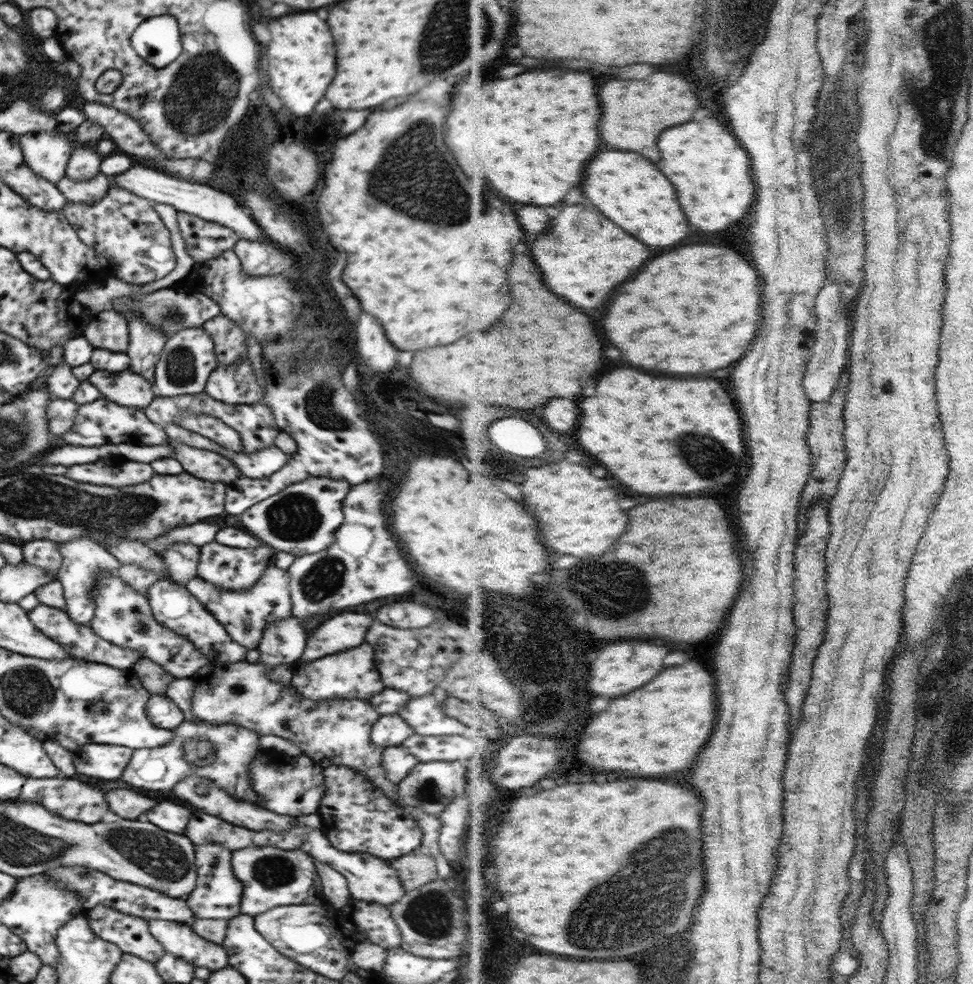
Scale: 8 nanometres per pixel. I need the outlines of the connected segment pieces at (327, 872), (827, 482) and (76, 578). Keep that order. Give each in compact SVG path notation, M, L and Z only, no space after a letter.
M319 860L315 861L315 869L321 880L322 895L326 902L341 910L346 903L349 903L349 899L352 897L346 877L334 870L329 864L324 864Z
M845 372L842 375L840 388L838 387L832 398L826 402L813 404L812 423L809 430L810 446L813 447L814 470L813 476L810 477L809 485L806 487L804 503L800 513L800 536L801 538L809 529L809 510L812 506L817 505L818 501L824 499L831 502L837 496L842 477L845 476L846 467L849 465L849 447L846 440L847 422L846 422L846 405L849 401L849 386L851 383L851 374Z
M89 536L63 542L59 545L60 554L63 556L62 564L57 570L57 580L63 586L66 606L64 610L69 617L79 625L89 625L93 619L95 600L93 599L93 586L99 581L103 572L115 572L121 567L121 562L106 548L94 542Z

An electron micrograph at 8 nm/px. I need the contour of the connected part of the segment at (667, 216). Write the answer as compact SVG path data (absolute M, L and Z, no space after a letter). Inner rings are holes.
M620 150L602 152L594 160L594 166L590 166L590 178L586 178L584 188L608 218L650 246L674 246L690 234L690 220L680 204L678 190L644 154Z

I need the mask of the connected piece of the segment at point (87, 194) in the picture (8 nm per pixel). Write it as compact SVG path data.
M98 172L95 178L86 181L74 181L64 176L56 184L56 189L66 198L68 203L82 206L92 206L96 201L104 199L110 185L109 176Z

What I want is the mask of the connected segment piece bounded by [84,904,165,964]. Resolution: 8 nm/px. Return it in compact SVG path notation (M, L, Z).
M97 904L84 912L90 929L100 938L113 942L123 953L130 953L146 962L155 962L165 948L149 932L149 922L137 916L124 914L105 904Z

